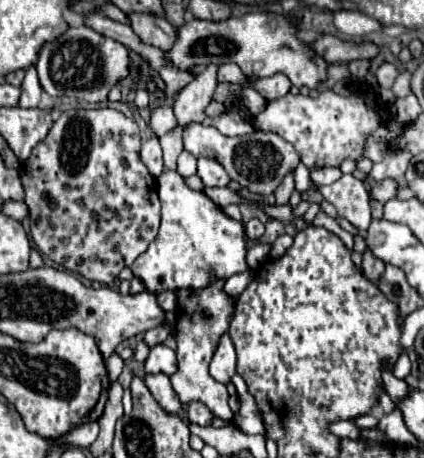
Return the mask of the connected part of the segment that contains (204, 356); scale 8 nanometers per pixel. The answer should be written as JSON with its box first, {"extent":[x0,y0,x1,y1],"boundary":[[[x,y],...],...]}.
{"extent":[171,279,235,423],"boundary":[[[215,279],[203,289],[175,289],[177,297],[177,321],[175,321],[175,341],[177,341],[177,371],[171,375],[171,383],[175,393],[179,395],[181,403],[203,401],[213,417],[233,423],[235,413],[227,405],[227,389],[223,383],[217,383],[209,375],[209,361],[219,345],[219,339],[229,329],[233,313],[235,313],[235,299],[223,291],[225,279]]]}

